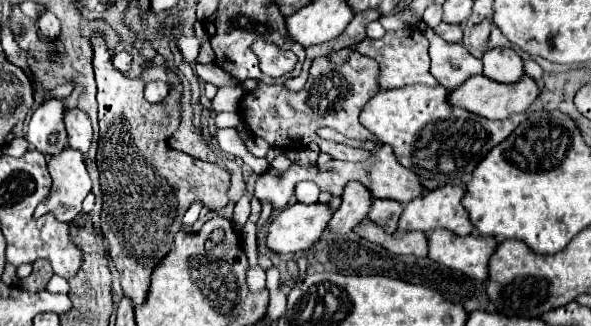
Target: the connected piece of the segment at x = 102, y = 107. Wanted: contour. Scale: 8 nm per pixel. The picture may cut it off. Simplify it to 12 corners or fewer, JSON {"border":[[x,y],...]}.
{"border":[[93,32],[101,228],[135,306],[185,210],[227,206],[229,170],[169,146],[160,104]]}

